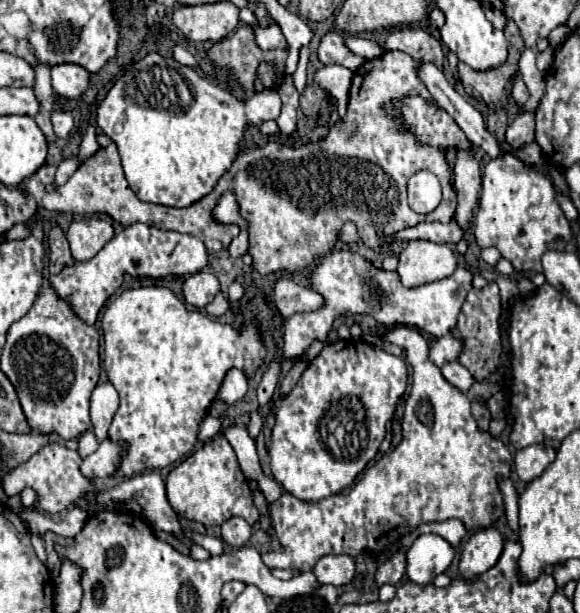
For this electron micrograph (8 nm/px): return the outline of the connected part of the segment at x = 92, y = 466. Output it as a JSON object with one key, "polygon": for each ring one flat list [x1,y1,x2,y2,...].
{"polygon":[[106,438,94,454,84,458,82,474,88,478,110,478,118,470,120,458,124,454,126,454,124,442,112,442,110,438]]}

